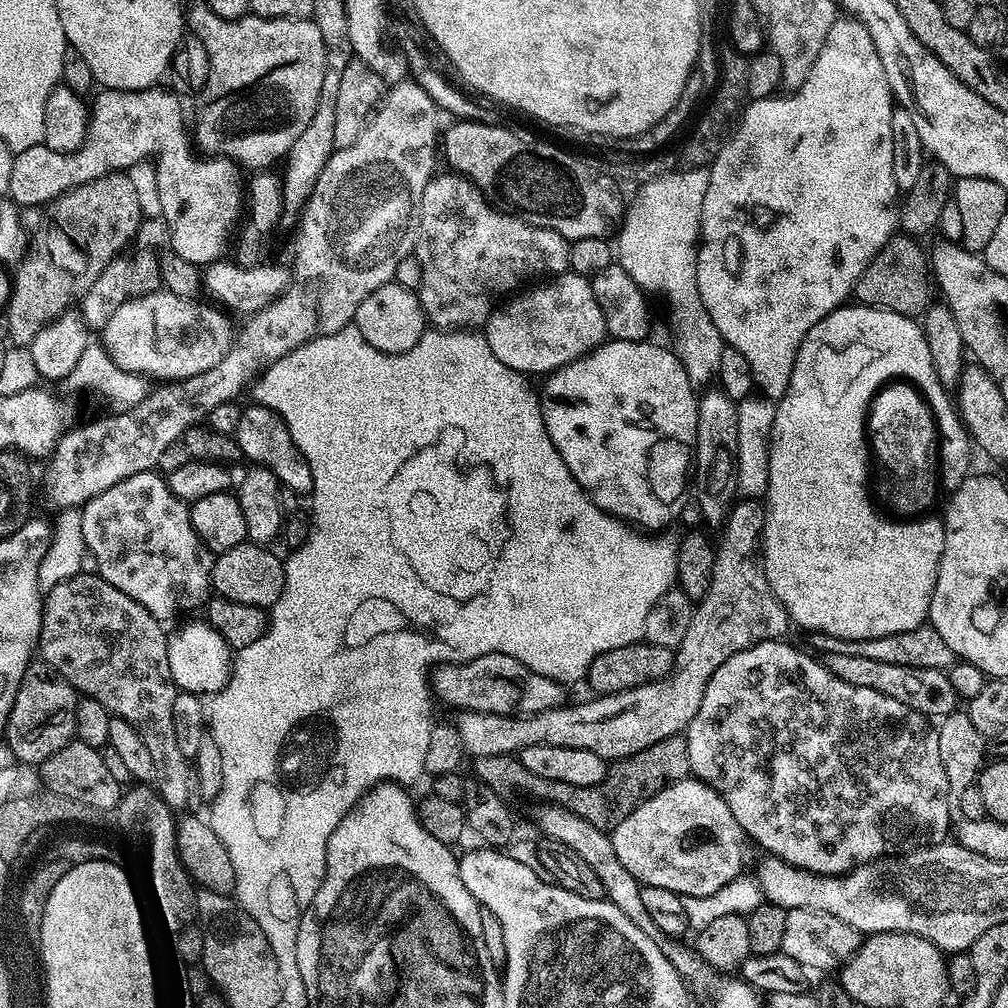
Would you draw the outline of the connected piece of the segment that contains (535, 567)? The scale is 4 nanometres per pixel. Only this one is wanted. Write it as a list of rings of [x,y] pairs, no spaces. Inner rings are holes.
[[[352,330],[335,336],[323,337],[319,344],[320,348],[303,344],[290,354],[275,360],[274,363],[263,369],[254,386],[254,389],[256,388],[255,401],[266,408],[276,406],[276,408],[280,408],[284,412],[284,418],[288,418],[287,426],[291,428],[292,432],[296,432],[296,440],[300,440],[300,447],[304,448],[304,452],[308,452],[308,459],[312,460],[312,466],[316,468],[317,489],[310,498],[312,499],[310,516],[316,520],[316,532],[308,534],[305,540],[308,548],[304,548],[304,552],[300,552],[300,556],[296,556],[296,560],[292,560],[292,564],[284,560],[284,585],[288,588],[288,592],[282,592],[281,596],[284,597],[284,600],[277,600],[280,608],[272,605],[270,609],[270,618],[276,621],[276,628],[269,627],[267,632],[264,633],[268,640],[264,637],[261,638],[264,644],[256,642],[256,648],[252,648],[252,652],[245,652],[243,648],[240,649],[244,654],[244,660],[235,660],[240,664],[240,672],[234,668],[232,669],[227,682],[232,685],[232,688],[225,684],[219,692],[211,697],[212,708],[210,704],[210,724],[212,720],[210,735],[214,742],[217,743],[218,750],[221,751],[222,756],[222,786],[215,800],[211,801],[210,804],[210,808],[212,808],[210,823],[214,834],[218,834],[222,846],[226,846],[226,850],[230,854],[230,862],[234,862],[234,874],[236,875],[234,900],[237,900],[252,915],[249,916],[251,923],[264,931],[269,943],[273,946],[279,946],[279,944],[295,945],[298,938],[298,930],[300,929],[300,920],[311,909],[312,899],[316,897],[316,892],[324,880],[324,851],[328,845],[330,834],[338,826],[341,818],[347,815],[352,807],[360,802],[361,796],[369,788],[387,781],[389,778],[396,782],[412,782],[412,768],[421,768],[420,756],[426,756],[426,753],[424,753],[424,740],[430,742],[430,734],[434,727],[433,721],[428,721],[427,716],[428,696],[430,700],[430,680],[428,675],[433,666],[445,662],[473,660],[479,656],[497,652],[498,654],[512,656],[518,662],[522,662],[522,666],[526,666],[530,670],[534,670],[551,680],[559,680],[565,686],[571,685],[571,680],[583,681],[588,675],[588,667],[601,654],[614,650],[618,646],[637,643],[643,637],[646,614],[650,614],[654,602],[658,602],[658,598],[662,598],[662,594],[666,594],[668,589],[676,584],[677,541],[675,539],[672,541],[668,536],[643,536],[643,531],[629,526],[623,519],[600,511],[600,507],[589,498],[588,493],[581,488],[580,483],[570,474],[566,462],[562,462],[562,454],[558,454],[558,450],[554,446],[554,442],[544,425],[537,389],[534,390],[528,385],[529,377],[523,372],[515,372],[510,366],[498,362],[498,358],[494,358],[494,350],[490,350],[488,340],[479,331],[428,330],[425,331],[421,340],[410,350],[393,353],[378,351],[374,346],[370,346],[366,341],[361,340],[359,335]]]

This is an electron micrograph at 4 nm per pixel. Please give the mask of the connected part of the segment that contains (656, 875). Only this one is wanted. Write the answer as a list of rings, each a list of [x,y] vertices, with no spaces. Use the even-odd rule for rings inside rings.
[[[685,778],[682,780],[675,780],[673,784],[668,784],[658,794],[654,794],[649,800],[643,800],[635,810],[627,816],[623,822],[611,829],[610,837],[613,842],[614,850],[620,860],[622,866],[626,868],[634,876],[641,885],[650,888],[661,888],[662,890],[670,890],[676,895],[682,897],[704,896],[712,895],[715,891],[726,886],[730,881],[735,880],[741,875],[740,867],[744,864],[744,844],[746,845],[746,837],[744,832],[738,826],[738,822],[734,818],[734,814],[730,814],[730,806],[726,806],[726,802],[721,796],[714,791],[708,784],[702,780],[695,778]]]

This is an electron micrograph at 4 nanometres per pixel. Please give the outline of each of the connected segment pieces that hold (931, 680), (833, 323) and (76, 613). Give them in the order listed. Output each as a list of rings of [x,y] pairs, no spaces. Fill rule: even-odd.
[[[827,653],[822,660],[836,678],[840,678],[848,685],[862,686],[864,689],[878,690],[895,701],[902,702],[929,718],[943,718],[957,711],[958,697],[954,686],[950,686],[948,673],[944,670],[930,670],[908,666],[895,666],[888,662],[871,661],[852,654]]]
[[[841,306],[834,309],[802,342],[802,346],[796,355],[794,370],[790,374],[790,386],[786,394],[780,399],[774,414],[774,426],[768,446],[768,491],[764,504],[764,531],[762,533],[762,563],[764,573],[770,582],[772,592],[780,599],[780,604],[788,611],[789,617],[796,620],[804,628],[813,628],[824,636],[841,636],[844,640],[865,640],[866,638],[878,638],[886,634],[898,634],[906,630],[914,630],[921,627],[928,620],[928,607],[932,601],[932,592],[936,589],[936,571],[940,569],[940,556],[944,552],[944,526],[939,519],[929,518],[925,523],[915,526],[898,526],[891,520],[876,520],[872,516],[872,508],[868,508],[868,500],[864,500],[862,493],[863,471],[863,444],[861,443],[861,415],[867,404],[871,402],[870,394],[874,385],[885,377],[893,377],[895,373],[907,374],[914,378],[914,382],[922,382],[925,401],[932,414],[936,418],[936,431],[938,433],[938,456],[942,461],[942,468],[948,472],[969,471],[972,464],[972,452],[974,453],[974,441],[968,432],[959,411],[954,405],[954,400],[948,397],[949,389],[938,378],[934,370],[934,362],[930,354],[930,346],[926,346],[923,327],[913,317],[903,316],[887,312],[881,308],[867,306],[855,306],[848,308]]]
[[[78,573],[54,586],[45,593],[41,603],[38,654],[41,660],[75,691],[100,702],[112,716],[129,722],[153,757],[156,780],[155,789],[170,808],[179,810],[188,800],[194,788],[194,772],[191,763],[176,744],[173,704],[178,689],[170,674],[169,650],[165,625],[144,606],[134,602],[129,595],[112,586],[97,574]]]

